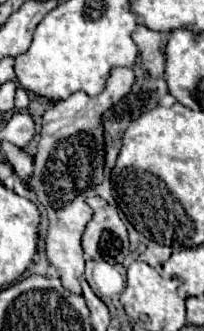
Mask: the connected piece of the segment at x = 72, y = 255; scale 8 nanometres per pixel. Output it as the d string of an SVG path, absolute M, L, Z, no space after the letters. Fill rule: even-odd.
M113 68L107 86L99 96L75 92L67 100L55 102L43 114L41 140L35 154L35 174L31 178L31 186L49 214L47 260L51 266L57 268L63 288L73 294L81 294L81 278L85 268L81 236L93 216L93 210L85 204L85 196L103 180L105 150L101 114L117 104L131 90L133 82L135 76L131 68Z

